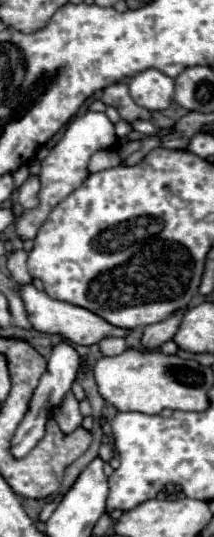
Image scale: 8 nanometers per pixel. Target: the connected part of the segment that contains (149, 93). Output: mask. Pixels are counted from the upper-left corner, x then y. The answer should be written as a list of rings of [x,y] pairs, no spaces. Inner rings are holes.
[[[146,69],[128,81],[132,99],[150,111],[162,111],[170,105],[174,93],[174,79],[162,75],[158,69]]]

